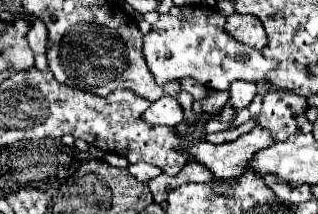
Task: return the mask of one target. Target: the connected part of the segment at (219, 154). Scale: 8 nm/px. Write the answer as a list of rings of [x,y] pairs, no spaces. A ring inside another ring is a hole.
[[[255,128],[249,134],[241,134],[237,140],[227,144],[209,144],[197,142],[189,148],[189,156],[201,164],[205,164],[215,178],[233,178],[249,158],[257,150],[265,150],[265,146],[273,144],[273,136],[265,128]]]

